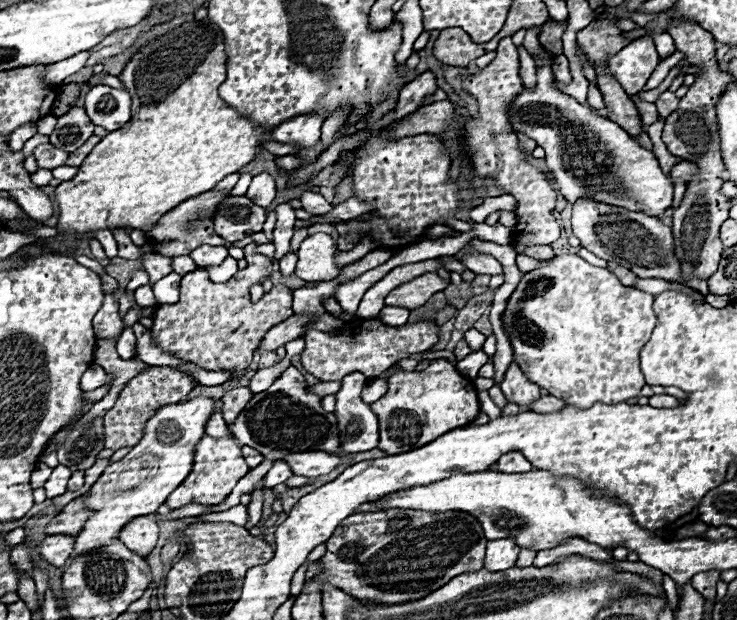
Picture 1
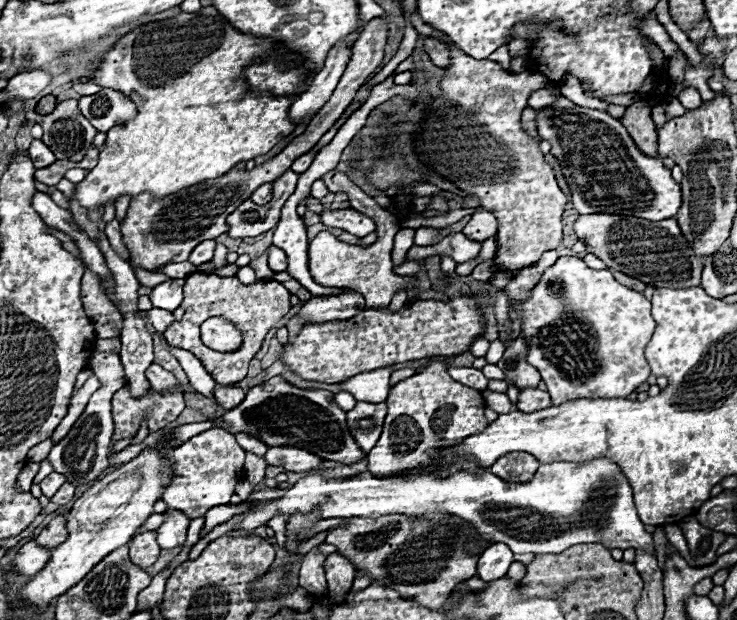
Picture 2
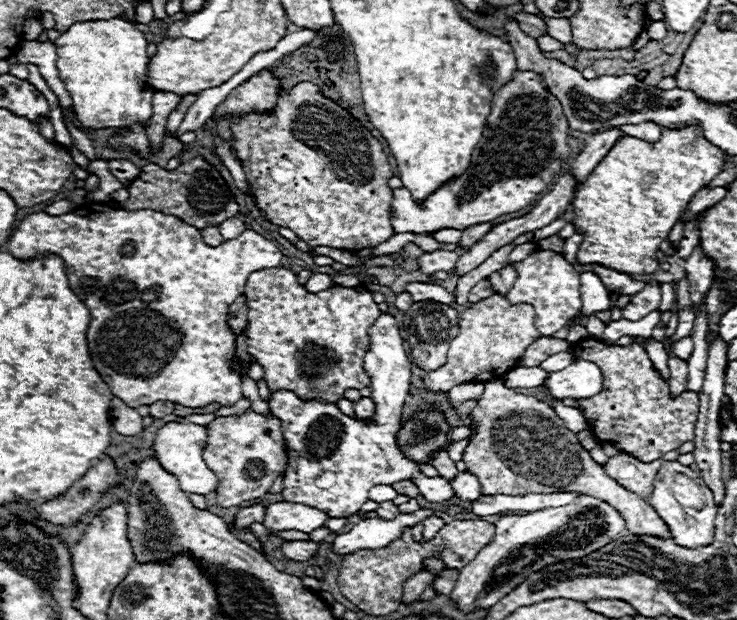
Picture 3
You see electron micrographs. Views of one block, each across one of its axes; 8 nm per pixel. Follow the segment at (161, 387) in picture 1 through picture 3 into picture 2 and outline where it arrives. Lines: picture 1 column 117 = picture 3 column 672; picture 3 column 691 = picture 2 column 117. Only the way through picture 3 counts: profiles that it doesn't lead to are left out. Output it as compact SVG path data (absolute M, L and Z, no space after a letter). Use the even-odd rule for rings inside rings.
M126 384L124 388L120 388L115 394L111 401L112 406L112 418L114 418L114 433L112 434L112 440L124 440L124 438L134 438L136 432L140 430L142 422L146 422L148 430L150 432L158 432L162 428L166 428L170 422L174 422L180 412L184 410L184 392L166 392L166 394L160 394L156 390L148 390L144 396L140 398L132 398L130 396L130 386Z

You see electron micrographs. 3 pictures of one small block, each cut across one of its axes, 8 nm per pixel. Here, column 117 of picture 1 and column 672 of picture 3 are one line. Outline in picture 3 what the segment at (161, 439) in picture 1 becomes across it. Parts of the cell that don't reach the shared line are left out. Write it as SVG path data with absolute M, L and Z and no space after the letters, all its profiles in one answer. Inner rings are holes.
M664 462L654 480L654 492L650 494L648 504L652 504L658 516L668 524L668 530L672 532L672 540L676 544L684 548L700 548L712 544L718 506L704 480L700 480L690 466L682 466L678 462Z

